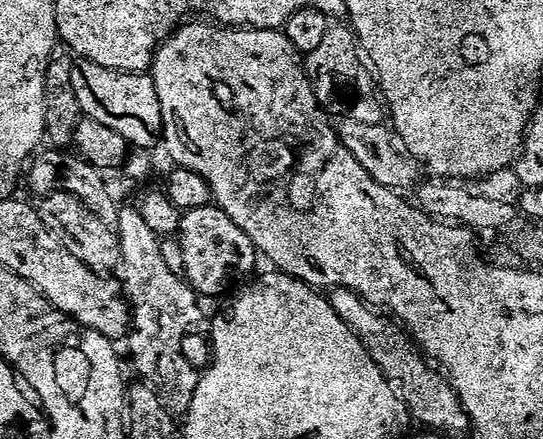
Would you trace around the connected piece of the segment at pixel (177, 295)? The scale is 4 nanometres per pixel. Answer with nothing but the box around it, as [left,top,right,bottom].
[113,208,205,418]

